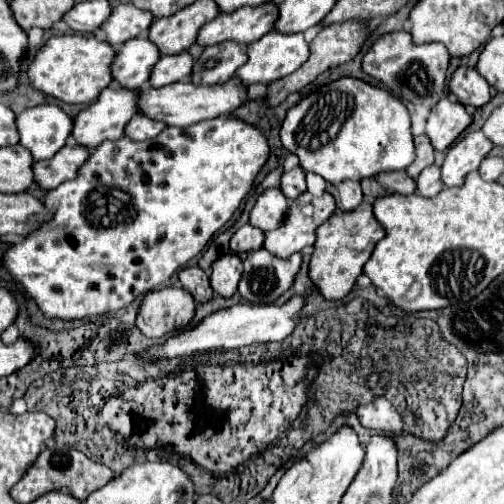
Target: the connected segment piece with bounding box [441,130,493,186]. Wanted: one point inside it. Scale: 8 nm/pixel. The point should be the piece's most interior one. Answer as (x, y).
(464, 156)

